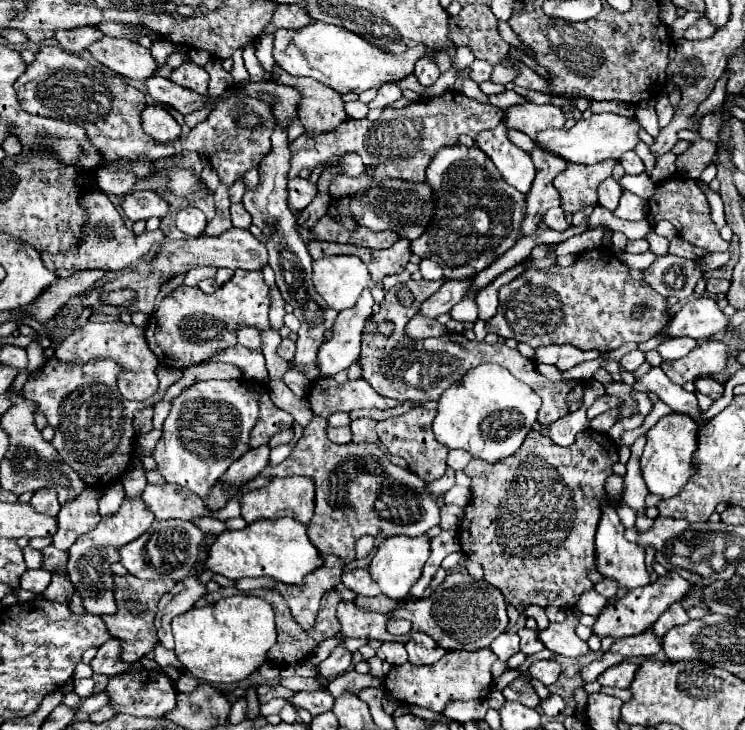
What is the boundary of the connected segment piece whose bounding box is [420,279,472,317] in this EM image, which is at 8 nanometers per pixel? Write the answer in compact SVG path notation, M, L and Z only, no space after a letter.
M444 281L444 285L422 303L420 313L426 317L438 317L442 313L448 313L456 303L462 301L466 291L470 289L472 281Z

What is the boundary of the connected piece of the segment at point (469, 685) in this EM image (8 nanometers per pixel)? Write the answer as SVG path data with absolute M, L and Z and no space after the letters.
M490 649L450 651L448 657L442 657L432 665L418 667L412 663L404 663L404 665L392 667L384 685L402 705L418 705L418 707L426 707L430 711L442 713L446 703L454 699L458 701L486 699L494 685L494 679L490 673L490 667L494 661L496 661L496 655Z

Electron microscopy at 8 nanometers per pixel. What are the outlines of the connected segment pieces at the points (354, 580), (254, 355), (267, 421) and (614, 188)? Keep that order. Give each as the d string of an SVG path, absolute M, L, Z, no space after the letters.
M358 567L358 569L350 569L344 571L342 575L342 583L346 587L350 587L352 591L356 591L358 595L366 595L366 597L376 597L380 595L380 587L376 585L376 581L372 581L368 567Z
M234 345L228 347L224 351L218 351L210 357L210 361L214 363L232 363L238 365L244 371L244 379L246 381L260 381L266 383L266 365L264 365L264 357L260 355L260 351L256 349L248 349L242 345Z
M248 383L248 387L258 389L258 393L260 393L260 417L258 417L258 421L252 429L252 437L250 437L250 447L260 447L260 445L268 443L276 431L290 427L294 421L292 421L292 417L288 417L288 413L284 413L270 401L266 387L262 387L258 383Z
M608 177L608 179L604 179L604 181L600 183L600 189L598 189L598 203L600 203L602 207L614 211L614 209L618 207L620 195L622 195L620 185L618 185L612 177Z

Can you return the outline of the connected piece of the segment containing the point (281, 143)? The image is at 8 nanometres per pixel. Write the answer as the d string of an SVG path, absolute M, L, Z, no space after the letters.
M274 119L274 133L270 137L272 151L260 161L260 183L254 191L246 191L242 197L244 209L252 215L252 223L262 231L262 241L268 249L268 263L274 269L276 285L284 297L286 303L294 307L294 315L302 321L302 327L298 329L298 351L296 351L296 365L294 369L302 371L304 365L314 363L318 347L324 339L324 333L332 329L338 311L328 309L326 301L316 293L312 285L312 257L306 249L306 243L302 241L298 233L296 219L292 211L286 205L286 181L288 181L288 165L290 165L290 149L286 139L286 129Z

